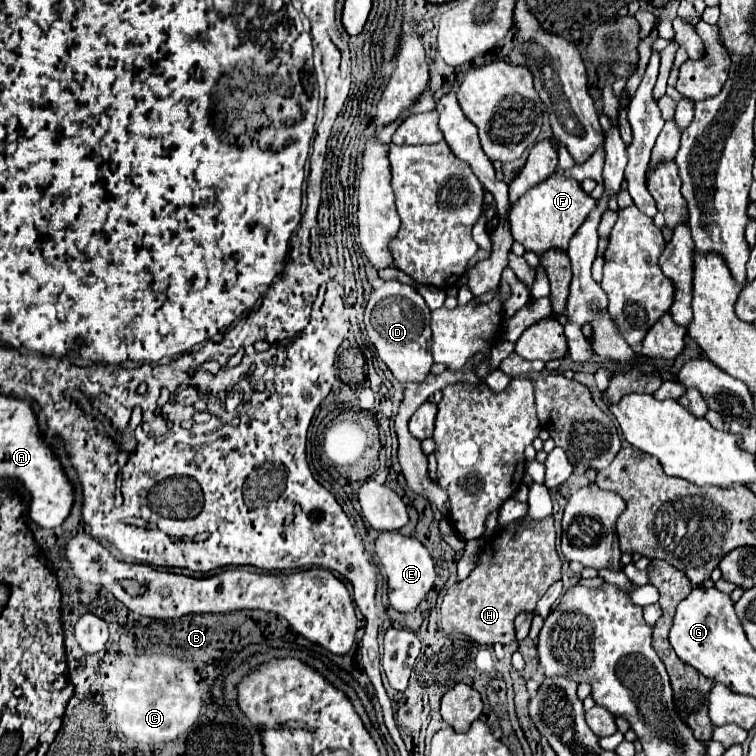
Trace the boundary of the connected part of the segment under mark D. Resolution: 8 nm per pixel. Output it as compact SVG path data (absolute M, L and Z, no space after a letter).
M387 280L379 288L373 288L369 296L363 314L367 336L373 342L379 358L401 384L423 382L433 366L429 320L431 312L425 300L409 284L401 284L399 280Z

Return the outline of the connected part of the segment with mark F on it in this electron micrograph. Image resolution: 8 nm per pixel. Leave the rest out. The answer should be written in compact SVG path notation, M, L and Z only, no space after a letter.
M553 172L547 180L529 188L517 202L511 204L509 212L509 228L515 242L519 242L525 250L535 254L543 254L549 248L567 250L569 240L575 236L577 228L585 222L589 212L595 208L595 200L585 194L575 178L567 178L565 174Z

